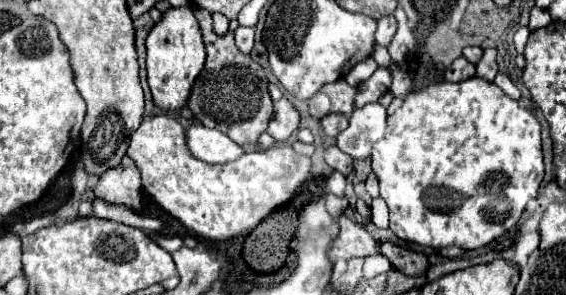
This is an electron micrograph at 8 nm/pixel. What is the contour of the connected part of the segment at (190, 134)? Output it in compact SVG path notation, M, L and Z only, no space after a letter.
M193 125L187 129L187 145L189 151L205 163L229 163L245 153L243 147L231 141L225 133L203 125Z

